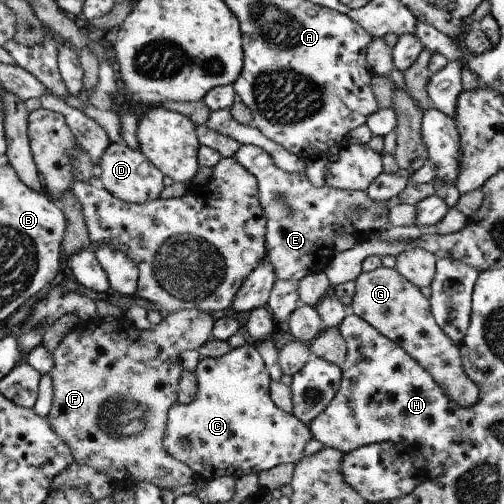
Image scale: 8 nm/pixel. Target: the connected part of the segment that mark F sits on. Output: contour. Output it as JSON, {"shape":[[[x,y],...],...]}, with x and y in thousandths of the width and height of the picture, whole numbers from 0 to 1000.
{"shape":[[[363,613],[329,627],[298,655],[278,655],[252,635],[208,641],[196,631],[143,651],[143,659],[119,675],[119,685],[105,698],[105,730],[97,746],[105,756],[107,786],[93,833],[143,893],[149,919],[206,937],[230,958],[252,964],[298,956],[317,972],[341,972],[387,960],[391,946],[385,937],[369,921],[341,909],[321,873],[333,817],[351,798],[363,734],[357,702],[367,694],[389,696],[413,679],[421,671],[425,643],[427,635],[413,619]]]}

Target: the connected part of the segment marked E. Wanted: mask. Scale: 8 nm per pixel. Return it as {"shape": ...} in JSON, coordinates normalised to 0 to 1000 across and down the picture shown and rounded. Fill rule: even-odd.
{"shape":[[[480,286],[462,312],[490,341],[496,341],[508,353],[512,369],[512,393],[528,437],[528,498],[526,516],[540,524],[544,540],[548,540],[550,556],[583,556],[583,560],[599,558],[607,548],[621,542],[635,542],[655,524],[655,516],[663,510],[663,464],[687,460],[706,470],[708,480],[722,476],[742,476],[754,472],[758,480],[786,480],[786,476],[806,476],[817,480],[821,472],[841,472],[849,464],[895,464],[917,456],[931,438],[929,429],[921,429],[917,421],[909,421],[903,413],[895,413],[881,429],[881,435],[861,448],[810,448],[782,450],[774,444],[768,425],[762,425],[762,409],[766,401],[738,401],[738,393],[730,389],[728,379],[722,381],[690,381],[655,373],[655,369],[635,369],[635,373],[619,367],[615,357],[607,353],[605,341],[595,345],[571,345],[563,337],[544,325],[540,313],[512,290]]]}

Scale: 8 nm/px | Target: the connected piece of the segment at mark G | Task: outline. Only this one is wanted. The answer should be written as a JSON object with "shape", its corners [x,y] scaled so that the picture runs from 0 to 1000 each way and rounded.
{"shape":[[[758,528],[742,538],[720,540],[702,556],[706,575],[696,605],[698,621],[810,698],[845,738],[857,742],[865,762],[873,762],[873,770],[881,770],[901,798],[921,810],[944,802],[948,778],[933,778],[940,774],[940,758],[933,758],[921,742],[911,683],[889,671],[885,659],[869,647],[857,627],[851,593],[833,571],[804,556],[784,534]]]}

